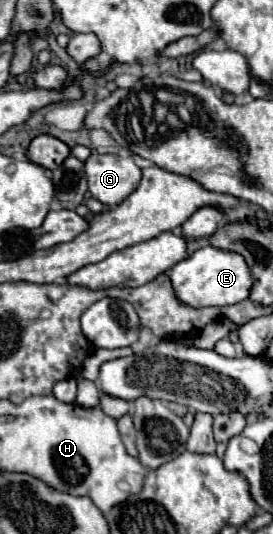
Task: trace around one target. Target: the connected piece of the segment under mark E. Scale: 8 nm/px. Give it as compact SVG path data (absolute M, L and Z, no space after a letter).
M205 246L193 252L187 260L177 262L169 272L169 280L177 300L191 308L239 304L249 296L249 290L253 286L245 260L233 252L225 252L213 246Z

